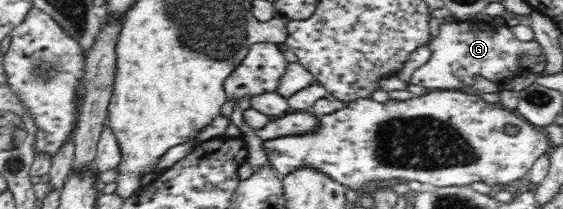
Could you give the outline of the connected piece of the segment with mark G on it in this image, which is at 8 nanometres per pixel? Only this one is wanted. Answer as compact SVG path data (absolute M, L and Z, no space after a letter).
M475 17L468 21L441 24L438 36L431 40L429 46L431 57L414 72L410 83L430 90L460 89L470 91L474 84L473 76L475 74L481 74L498 84L503 82L505 78L520 76L526 72L519 65L520 55L528 53L542 56L543 54L538 41L522 42L512 34L510 27L506 24L483 25Z

